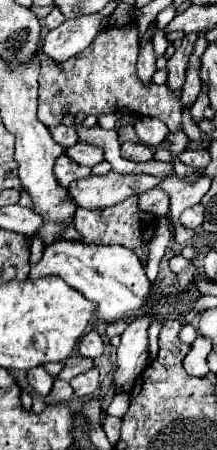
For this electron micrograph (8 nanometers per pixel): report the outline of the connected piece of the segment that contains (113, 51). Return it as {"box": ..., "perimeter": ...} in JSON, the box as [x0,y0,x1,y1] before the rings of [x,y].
{"box":[38,22,182,132],"perimeter":[[[128,22],[124,26],[116,26],[116,28],[104,28],[100,30],[100,34],[92,40],[92,46],[88,46],[86,50],[82,50],[80,54],[72,56],[68,62],[60,64],[60,66],[54,66],[54,62],[50,62],[48,58],[44,58],[40,54],[40,60],[42,60],[42,68],[40,68],[40,88],[38,88],[38,100],[40,100],[40,106],[38,106],[38,118],[42,124],[46,126],[58,126],[62,122],[62,108],[64,106],[70,106],[70,114],[76,116],[78,112],[84,112],[84,114],[94,114],[94,116],[100,116],[104,112],[118,112],[120,108],[126,108],[128,112],[134,112],[134,114],[142,114],[142,116],[152,116],[152,118],[158,118],[162,120],[170,132],[178,132],[182,130],[182,92],[176,90],[172,92],[166,84],[160,84],[156,86],[154,82],[150,82],[148,86],[144,86],[144,82],[138,78],[136,74],[136,62],[139,54],[139,31],[138,24],[136,22]]]}

